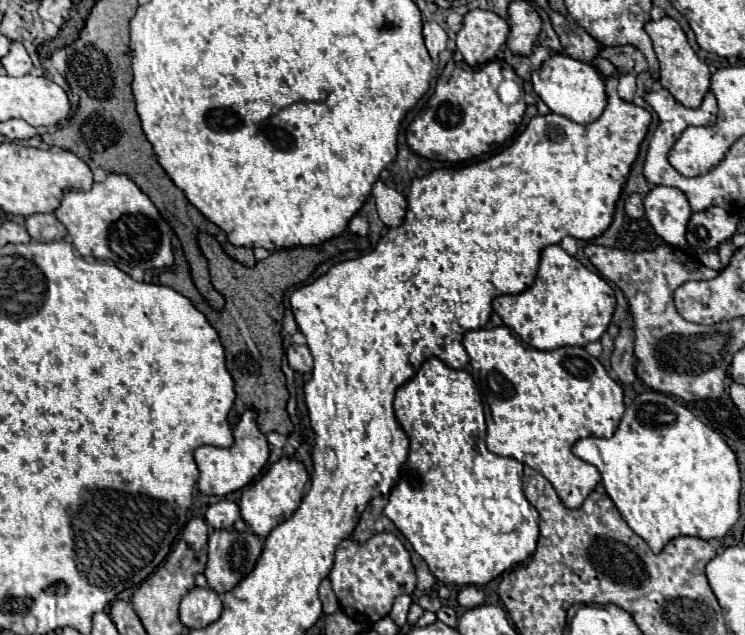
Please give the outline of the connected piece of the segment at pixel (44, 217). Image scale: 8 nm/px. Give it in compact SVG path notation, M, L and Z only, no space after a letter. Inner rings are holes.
M33 214L25 220L25 228L29 230L31 238L39 242L67 238L67 228L55 218L55 214Z

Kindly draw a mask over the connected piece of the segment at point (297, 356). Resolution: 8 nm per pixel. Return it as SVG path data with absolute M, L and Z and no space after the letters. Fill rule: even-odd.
M295 344L289 346L287 348L287 360L295 372L301 372L301 374L313 372L313 356L311 356L307 346L295 346Z

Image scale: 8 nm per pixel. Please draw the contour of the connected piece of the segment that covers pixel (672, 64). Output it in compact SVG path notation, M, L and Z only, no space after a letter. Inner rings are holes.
M665 16L657 22L647 22L645 32L653 40L653 48L655 48L655 54L659 58L659 64L661 64L661 78L659 78L661 86L667 88L683 106L699 108L705 94L709 92L709 76L711 74L709 74L707 64L701 62L697 58L697 54L693 52L693 48L689 46L687 36L681 30L681 26L673 18Z

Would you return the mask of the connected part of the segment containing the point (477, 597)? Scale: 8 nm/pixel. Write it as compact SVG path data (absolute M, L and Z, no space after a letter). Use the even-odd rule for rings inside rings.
M465 586L459 596L457 596L459 604L463 608L475 608L475 606L481 606L485 602L485 594L479 586Z

